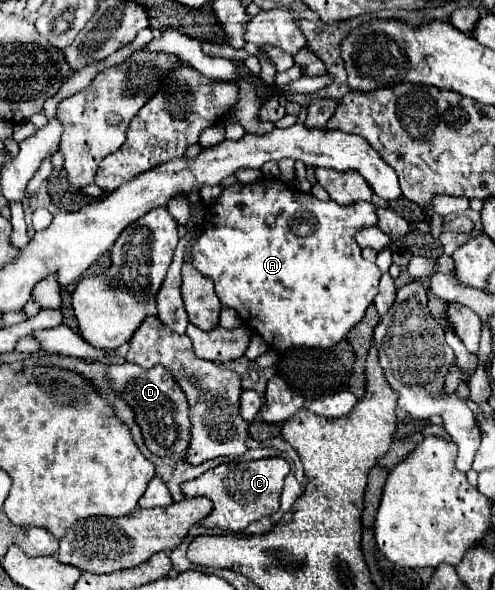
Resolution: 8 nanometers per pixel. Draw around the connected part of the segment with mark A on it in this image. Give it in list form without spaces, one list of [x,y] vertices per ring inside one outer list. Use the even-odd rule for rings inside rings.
[[[263,178],[255,184],[225,188],[207,212],[203,234],[193,246],[193,266],[215,282],[221,304],[237,310],[241,320],[255,328],[271,348],[335,346],[363,318],[379,292],[381,272],[363,260],[361,248],[355,242],[355,234],[361,228],[377,224],[373,202],[353,202],[347,206],[335,200],[321,202],[311,192],[289,188],[281,180]]]

